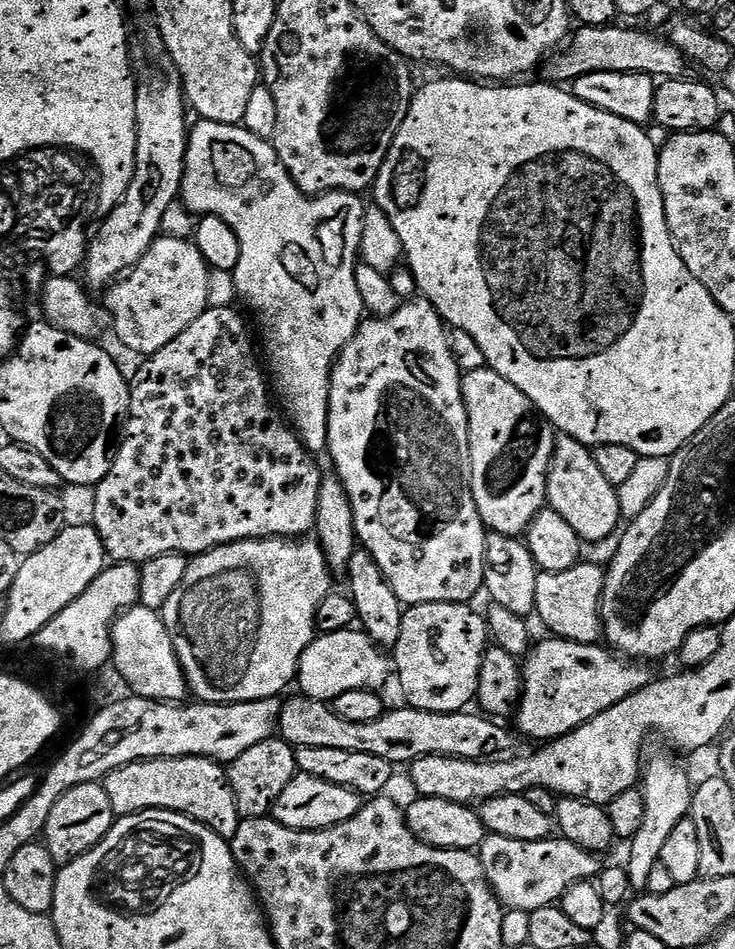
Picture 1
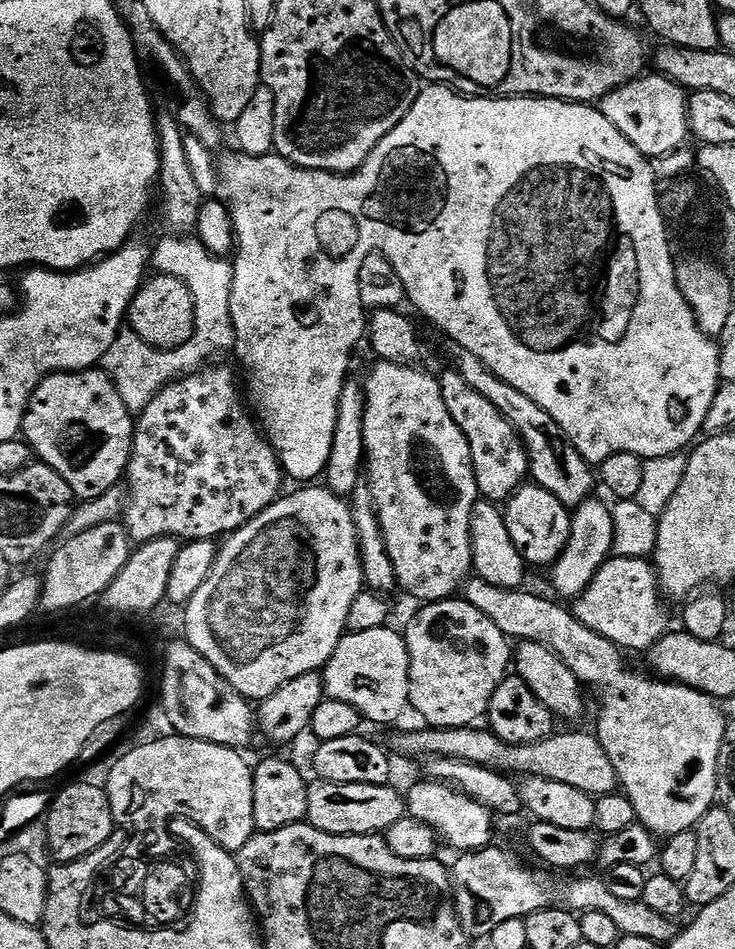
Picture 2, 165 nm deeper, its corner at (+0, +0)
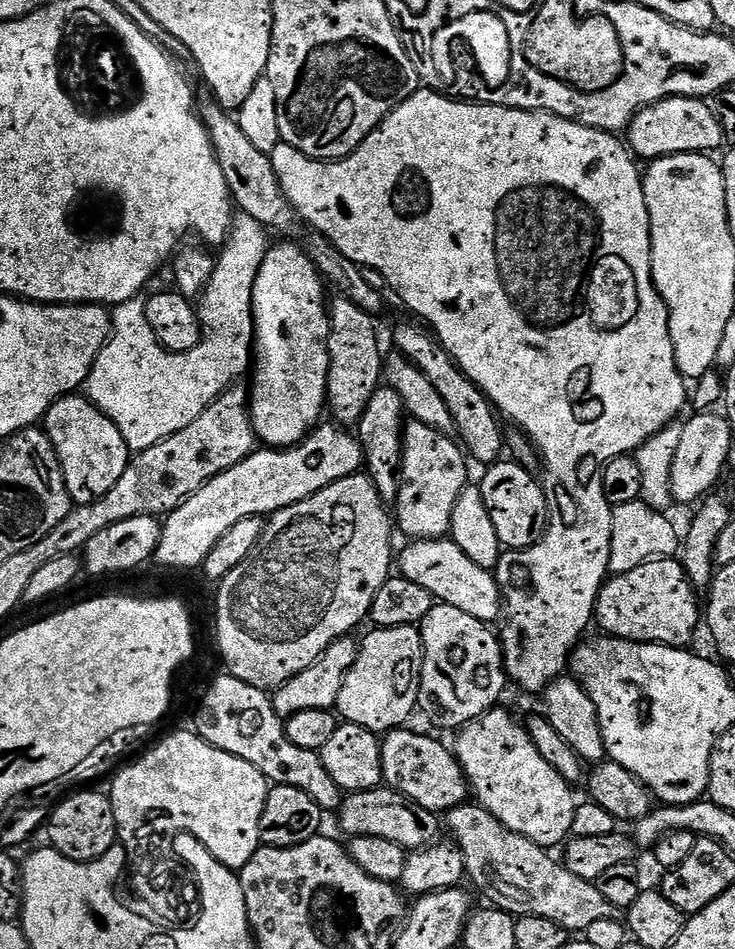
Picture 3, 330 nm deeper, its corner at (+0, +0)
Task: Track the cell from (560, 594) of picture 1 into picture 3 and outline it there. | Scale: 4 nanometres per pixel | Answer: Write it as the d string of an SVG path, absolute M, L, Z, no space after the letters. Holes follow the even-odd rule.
M679 559L651 560L638 570L630 570L621 576L612 576L605 580L600 596L596 600L595 619L605 633L618 640L633 640L635 644L668 644L671 648L682 648L691 645L696 627L702 624L702 604L696 601L698 589L686 574L684 565Z

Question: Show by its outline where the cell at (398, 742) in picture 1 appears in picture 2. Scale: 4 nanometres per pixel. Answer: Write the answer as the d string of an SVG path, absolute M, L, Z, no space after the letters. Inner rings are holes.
M431 726L421 727L421 732L400 732L396 737L392 740L392 748L391 751L395 753L397 752L400 756L420 756L419 758L439 758L441 760L461 760L462 762L470 762L471 764L480 764L486 769L489 769L494 772L502 772L505 774L517 774L516 772L521 772L521 777L527 778L530 776L541 776L542 778L546 778L550 782L566 782L566 786L574 786L574 790L582 790L586 793L587 796L590 797L598 797L605 796L606 794L610 794L611 792L617 791L618 788L618 777L616 775L616 771L614 770L614 766L610 762L610 758L606 754L606 750L604 747L600 745L600 739L596 737L591 731L588 732L560 732L557 731L555 734L546 737L542 742L534 742L533 744L507 744L506 742L502 742L502 738L498 738L495 734L490 730L485 730L483 727L473 726L470 728L434 728Z

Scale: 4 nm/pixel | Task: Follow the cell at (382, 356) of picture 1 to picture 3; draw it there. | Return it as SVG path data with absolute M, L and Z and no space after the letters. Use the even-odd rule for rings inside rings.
M412 420L404 429L404 466L400 478L400 493L394 505L394 520L402 531L412 540L438 540L447 537L452 530L452 515L454 514L454 506L458 502L458 498L462 494L462 490L469 487L468 480L468 464L470 465L469 457L466 455L465 449L459 443L457 445L452 441L453 437L446 432L436 432L435 429L428 424L423 424L418 420Z

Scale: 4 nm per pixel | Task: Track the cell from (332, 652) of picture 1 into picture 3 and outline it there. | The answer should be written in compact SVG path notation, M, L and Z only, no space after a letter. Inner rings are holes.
M411 624L401 628L376 628L365 640L361 639L359 645L360 653L354 666L348 668L336 708L347 723L377 734L387 734L393 728L407 725L412 711L418 708L424 661L420 629Z

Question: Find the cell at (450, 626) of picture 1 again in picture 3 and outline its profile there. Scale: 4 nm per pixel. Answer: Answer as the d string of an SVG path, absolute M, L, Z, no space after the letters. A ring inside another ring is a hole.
M433 603L430 614L426 614L424 621L418 625L420 637L424 643L424 661L422 662L422 674L420 675L420 699L419 707L424 708L428 716L436 719L440 728L463 729L485 716L490 709L501 703L500 695L506 685L506 673L504 671L504 649L499 635L492 633L493 629L483 624L478 618L470 618L470 614L458 610L458 606Z

